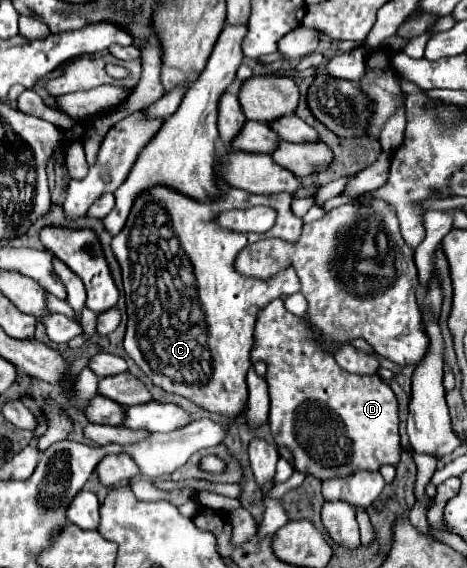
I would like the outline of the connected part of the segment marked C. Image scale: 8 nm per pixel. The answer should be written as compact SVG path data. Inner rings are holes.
M217 181L223 197L213 203L197 203L189 197L175 193L173 189L159 187L147 191L137 199L133 211L121 231L113 237L111 251L121 267L125 305L127 305L127 331L123 347L127 355L141 367L141 371L161 389L177 393L195 405L225 415L229 419L239 417L245 411L247 403L247 371L251 369L251 351L255 347L255 321L257 313L274 299L283 299L287 295L299 293L301 283L293 269L277 273L273 279L259 281L237 275L233 261L237 253L253 241L259 241L261 235L239 235L225 231L213 223L215 215L225 209L245 209L253 205L267 205L277 211L277 221L271 231L263 237L281 237L285 241L297 241L301 235L303 221L291 211L291 195L273 193L273 195L253 195L241 189L231 189L225 183Z

